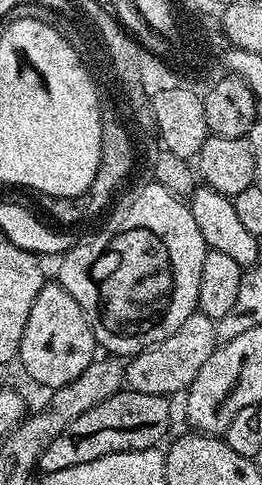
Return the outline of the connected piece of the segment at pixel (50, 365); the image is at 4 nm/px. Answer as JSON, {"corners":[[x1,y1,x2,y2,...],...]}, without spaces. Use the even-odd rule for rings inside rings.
{"corners":[[45,282,42,290,38,290,38,298,34,298,34,306,30,306,30,318,26,318,26,330,22,330,20,355,18,364,24,367,24,372,36,384,41,384,47,390,55,390,66,386,66,382,74,382,97,359,98,345,86,314,82,314,82,306,70,298,70,294,59,282]]}

